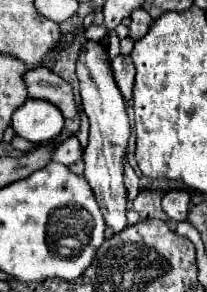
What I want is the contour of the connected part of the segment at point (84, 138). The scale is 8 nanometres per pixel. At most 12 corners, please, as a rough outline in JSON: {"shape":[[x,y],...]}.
{"shape":[[83,110],[79,113],[80,129],[76,136],[82,151],[87,146],[89,120]]}

